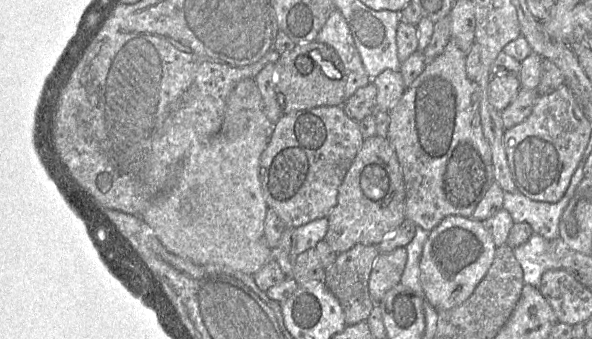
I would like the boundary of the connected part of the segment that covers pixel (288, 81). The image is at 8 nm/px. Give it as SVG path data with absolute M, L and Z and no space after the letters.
M317 40L296 44L295 47L281 55L276 54L275 84L283 114L292 114L321 106L343 106L345 102L345 87L348 74L339 55L330 45Z

